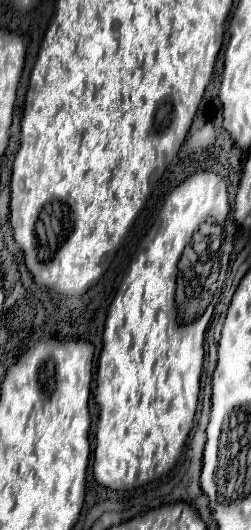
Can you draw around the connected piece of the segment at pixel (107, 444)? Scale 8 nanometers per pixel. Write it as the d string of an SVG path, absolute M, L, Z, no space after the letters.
M202 171L202 173L192 173L190 177L186 177L178 187L174 187L168 197L164 199L150 231L146 233L146 237L142 239L142 249L138 251L138 255L132 259L130 267L108 309L108 317L104 323L104 335L102 335L102 353L98 359L98 371L96 371L96 403L100 407L100 419L98 419L98 427L96 427L96 449L94 449L94 477L100 485L110 487L110 489L132 489L137 485L142 485L154 477L160 477L162 473L168 473L174 463L178 461L182 447L188 439L188 433L192 429L194 423L194 413L196 413L196 405L198 405L198 393L200 393L200 373L202 373L202 363L204 363L204 331L208 327L208 321L194 321L194 323L180 323L176 321L176 307L174 307L174 291L176 291L176 265L178 259L182 255L182 249L188 245L188 241L192 239L194 231L200 227L200 223L204 223L206 219L222 219L222 213L228 213L229 196L227 187L220 179L220 175L212 173L212 171Z

